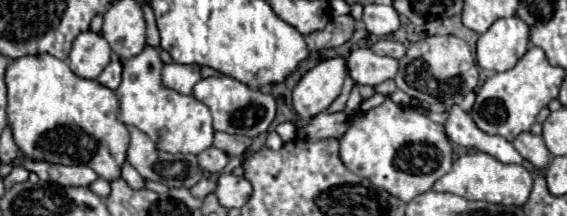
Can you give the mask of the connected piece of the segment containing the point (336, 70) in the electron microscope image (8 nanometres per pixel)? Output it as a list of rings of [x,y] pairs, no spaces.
[[[340,56],[322,60],[310,68],[292,90],[294,110],[298,116],[310,120],[324,112],[340,94],[346,74],[346,62]]]

